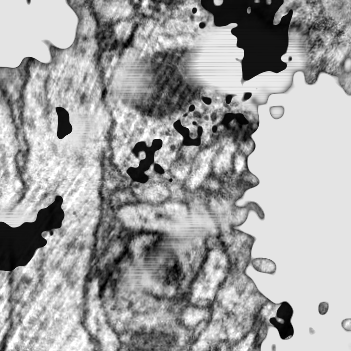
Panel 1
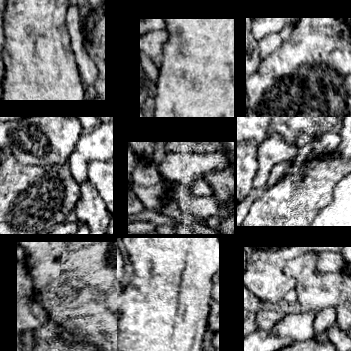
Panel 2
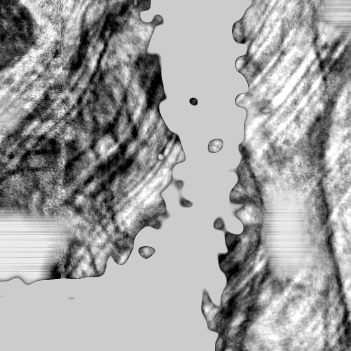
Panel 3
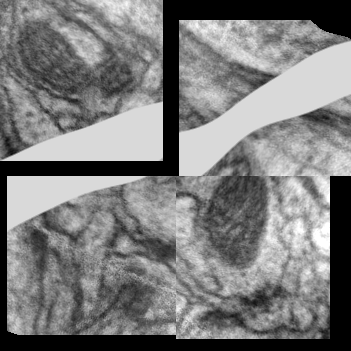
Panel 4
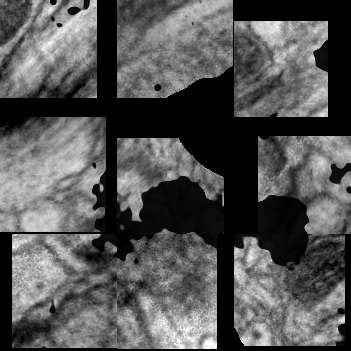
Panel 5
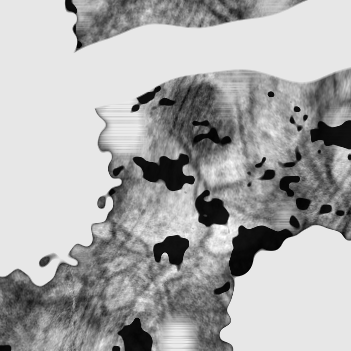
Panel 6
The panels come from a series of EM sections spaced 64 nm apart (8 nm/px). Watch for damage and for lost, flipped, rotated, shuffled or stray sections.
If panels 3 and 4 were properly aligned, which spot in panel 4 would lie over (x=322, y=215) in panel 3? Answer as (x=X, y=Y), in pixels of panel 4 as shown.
(x=201, y=48)

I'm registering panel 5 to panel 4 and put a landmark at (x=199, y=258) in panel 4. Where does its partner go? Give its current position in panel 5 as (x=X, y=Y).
(x=94, y=335)

